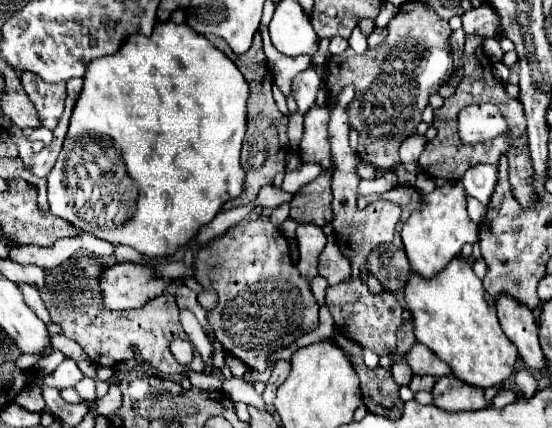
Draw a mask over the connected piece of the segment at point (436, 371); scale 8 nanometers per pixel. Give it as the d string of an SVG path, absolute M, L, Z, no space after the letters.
M421 343L413 345L413 349L407 353L407 361L409 361L409 367L415 375L443 377L443 375L451 373L447 363L443 363L439 357L435 357L435 353L431 349L423 347Z

